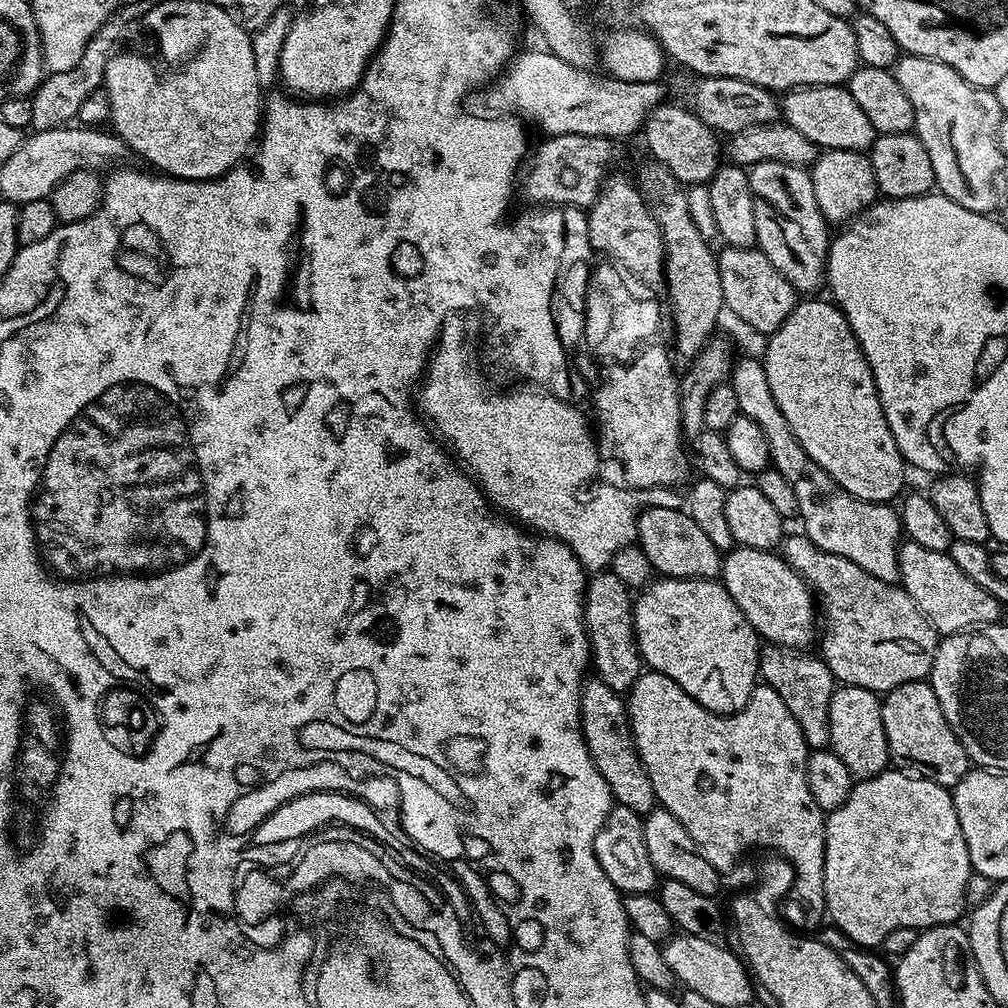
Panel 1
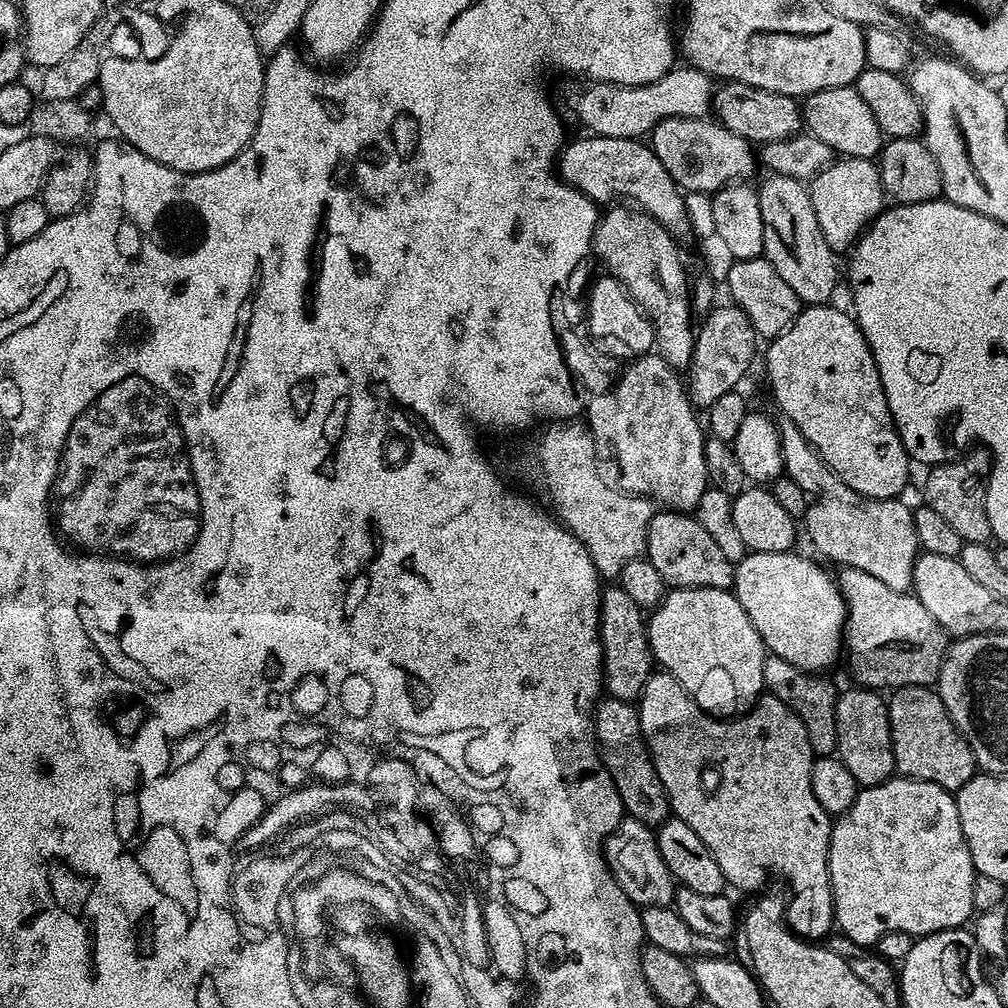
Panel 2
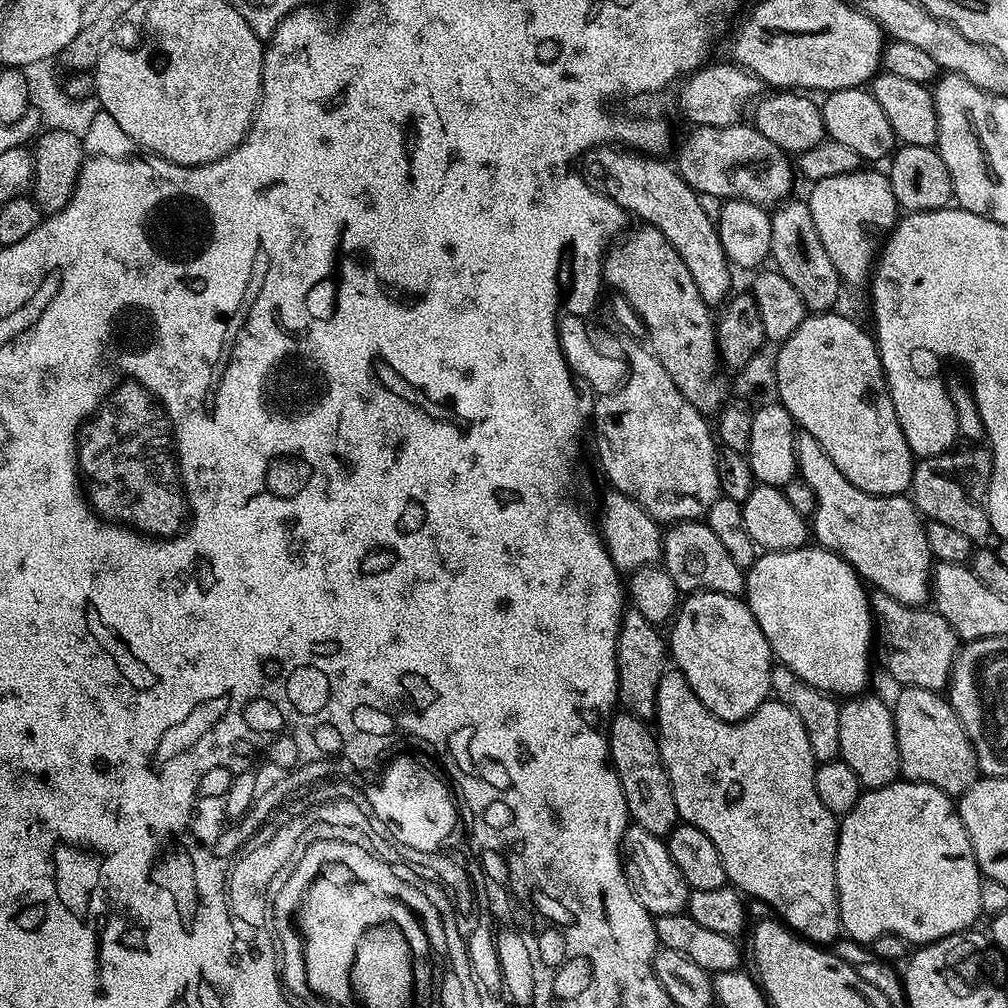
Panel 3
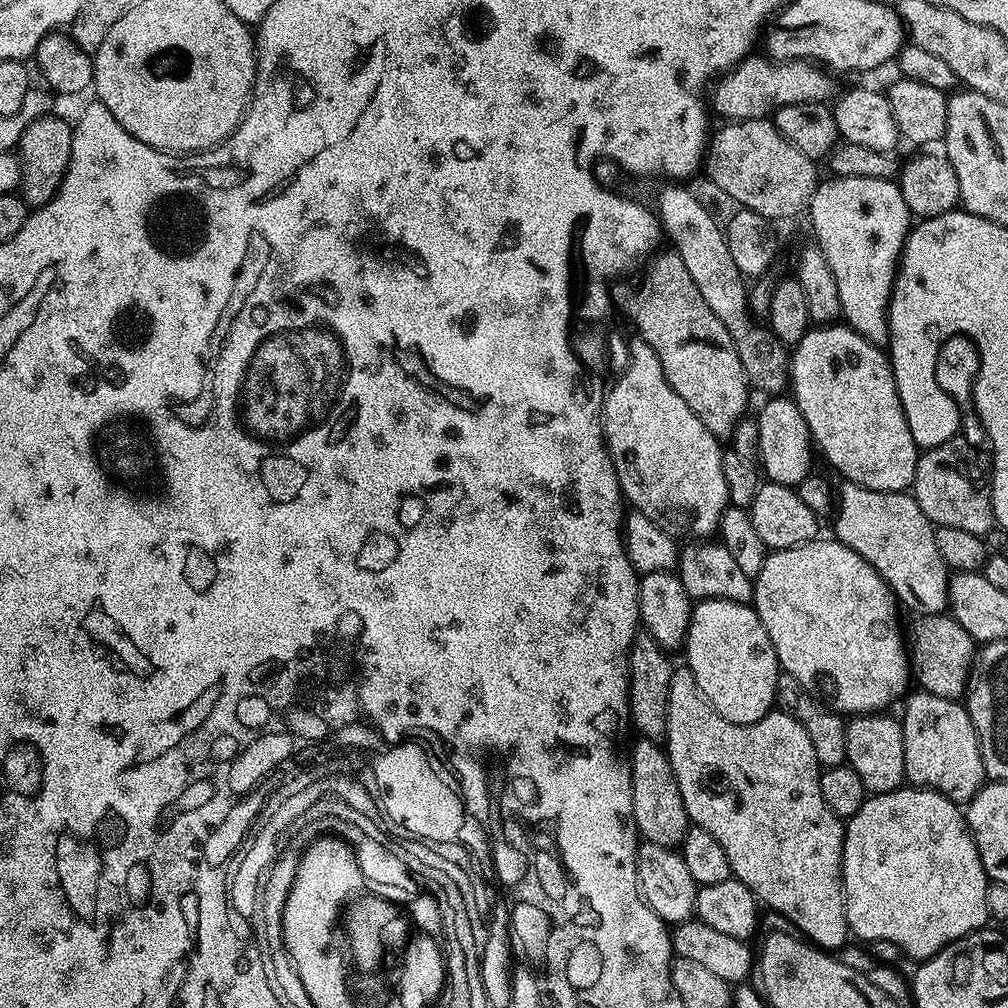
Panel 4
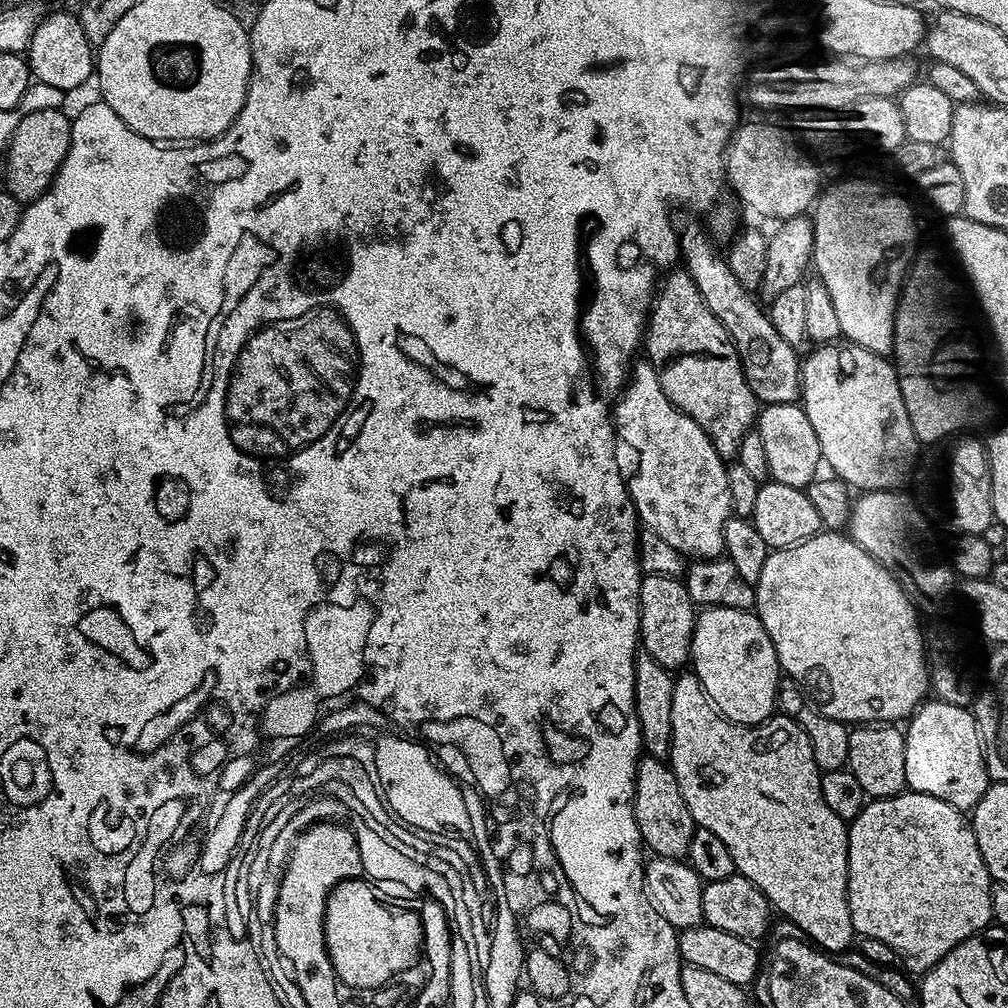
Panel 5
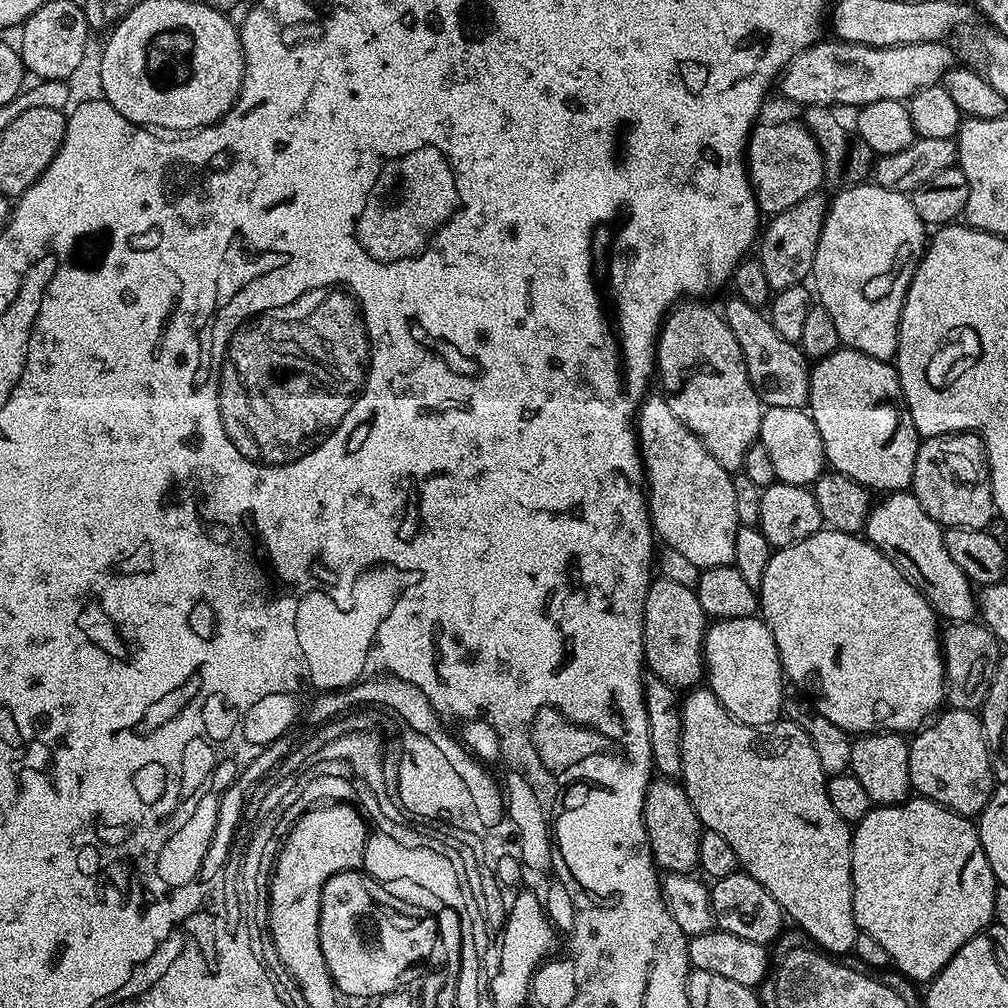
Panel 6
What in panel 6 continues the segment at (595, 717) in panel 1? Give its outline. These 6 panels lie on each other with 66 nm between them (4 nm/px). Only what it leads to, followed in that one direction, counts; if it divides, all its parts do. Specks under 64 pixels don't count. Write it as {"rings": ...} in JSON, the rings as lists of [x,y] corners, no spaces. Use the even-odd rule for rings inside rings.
{"rings":[[[656,778],[649,783],[644,799],[644,825],[657,869],[668,874],[692,874],[699,869],[698,842],[702,825],[690,798],[684,792],[683,783],[672,778]]]}

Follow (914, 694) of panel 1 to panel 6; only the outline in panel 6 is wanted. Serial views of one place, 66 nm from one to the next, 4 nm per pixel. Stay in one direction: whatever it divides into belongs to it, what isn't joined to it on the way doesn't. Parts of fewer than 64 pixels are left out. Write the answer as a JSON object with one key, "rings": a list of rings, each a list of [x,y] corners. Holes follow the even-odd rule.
{"rings":[[[957,708],[941,711],[931,723],[921,727],[911,737],[908,753],[910,782],[921,797],[941,804],[960,816],[979,817],[990,802],[998,781],[992,774],[992,755],[988,753],[984,737],[984,722],[976,712]]]}

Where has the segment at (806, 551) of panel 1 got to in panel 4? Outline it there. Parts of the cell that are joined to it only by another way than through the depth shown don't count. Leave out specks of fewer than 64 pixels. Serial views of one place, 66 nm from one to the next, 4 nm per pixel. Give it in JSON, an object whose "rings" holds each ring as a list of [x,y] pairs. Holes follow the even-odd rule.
{"rings":[[[930,614],[929,616],[917,615],[915,617],[916,620],[912,624],[912,629],[907,629],[906,632],[906,651],[910,657],[910,672],[914,677],[915,683],[916,680],[921,689],[925,692],[929,692],[930,694],[934,694],[938,698],[946,698],[947,700],[960,700],[961,697],[965,695],[967,686],[968,686],[968,669],[973,660],[976,659],[976,653],[978,651],[977,641],[974,641],[970,638],[970,634],[966,634],[966,630],[962,630],[962,626],[958,626],[958,622],[953,618],[951,614]]]}

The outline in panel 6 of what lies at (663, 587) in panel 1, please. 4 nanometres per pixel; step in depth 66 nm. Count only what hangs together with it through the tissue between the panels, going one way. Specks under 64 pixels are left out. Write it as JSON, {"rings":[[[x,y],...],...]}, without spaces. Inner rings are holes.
{"rings":[[[759,615],[750,618],[730,618],[717,620],[707,625],[704,633],[704,667],[706,684],[722,702],[722,706],[738,722],[760,728],[764,724],[775,724],[781,719],[786,695],[784,667],[780,665],[778,646],[774,634],[770,634],[767,624]]]}

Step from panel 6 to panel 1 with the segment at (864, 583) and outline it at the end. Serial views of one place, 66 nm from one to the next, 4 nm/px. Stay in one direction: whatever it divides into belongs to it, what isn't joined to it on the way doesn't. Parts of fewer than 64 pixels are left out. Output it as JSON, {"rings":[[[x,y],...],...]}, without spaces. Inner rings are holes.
{"rings":[[[733,548],[722,560],[722,583],[730,598],[734,598],[738,610],[746,614],[756,635],[767,643],[804,650],[812,639],[812,643],[817,639],[818,608],[812,605],[813,593],[803,578],[775,551]]]}

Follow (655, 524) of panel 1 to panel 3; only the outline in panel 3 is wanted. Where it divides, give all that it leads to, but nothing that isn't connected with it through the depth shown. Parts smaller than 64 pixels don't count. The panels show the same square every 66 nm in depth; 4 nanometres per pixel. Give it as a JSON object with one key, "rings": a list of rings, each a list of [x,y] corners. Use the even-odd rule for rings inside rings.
{"rings":[[[683,520],[681,524],[665,527],[660,542],[662,566],[674,578],[676,591],[681,594],[693,592],[717,592],[727,596],[743,597],[745,595],[745,569],[730,558],[730,554],[715,536],[714,530],[700,520]]]}

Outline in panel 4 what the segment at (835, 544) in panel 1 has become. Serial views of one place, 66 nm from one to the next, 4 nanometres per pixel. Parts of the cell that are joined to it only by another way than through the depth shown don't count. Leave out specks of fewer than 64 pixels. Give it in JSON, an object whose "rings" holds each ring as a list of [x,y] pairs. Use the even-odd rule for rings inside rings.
{"rings":[[[851,482],[841,485],[834,504],[835,539],[857,552],[912,614],[943,613],[948,608],[950,569],[942,562],[938,546],[934,546],[936,528],[922,514],[922,506],[918,506],[915,496],[908,492],[879,492]]]}

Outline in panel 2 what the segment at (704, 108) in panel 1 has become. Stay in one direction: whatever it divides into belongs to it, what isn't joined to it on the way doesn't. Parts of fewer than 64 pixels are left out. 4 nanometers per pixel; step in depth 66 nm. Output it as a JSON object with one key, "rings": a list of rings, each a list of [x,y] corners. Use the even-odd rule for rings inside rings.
{"rings":[[[725,83],[714,92],[714,116],[726,130],[744,136],[752,144],[766,145],[772,141],[797,135],[803,127],[802,108],[792,96],[751,88],[749,84]]]}

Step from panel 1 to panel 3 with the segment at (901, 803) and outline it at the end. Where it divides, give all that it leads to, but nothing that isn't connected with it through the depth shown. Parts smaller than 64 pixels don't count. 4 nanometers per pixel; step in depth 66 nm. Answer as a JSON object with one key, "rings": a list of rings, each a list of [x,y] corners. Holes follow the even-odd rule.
{"rings":[[[901,779],[895,784],[887,784],[881,788],[869,788],[861,791],[858,802],[838,824],[836,837],[836,889],[838,890],[838,906],[840,907],[840,926],[845,933],[849,932],[856,940],[871,942],[882,934],[898,934],[909,945],[923,946],[932,944],[956,932],[967,932],[973,927],[976,919],[981,919],[980,910],[980,882],[982,873],[976,865],[976,855],[968,837],[966,826],[962,822],[957,805],[953,797],[947,796],[929,784],[918,784],[914,780]]]}

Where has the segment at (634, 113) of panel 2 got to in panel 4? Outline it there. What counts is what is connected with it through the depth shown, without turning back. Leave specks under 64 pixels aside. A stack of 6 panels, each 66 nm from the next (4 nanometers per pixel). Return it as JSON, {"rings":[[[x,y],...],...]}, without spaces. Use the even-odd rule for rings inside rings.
{"rings":[[[756,55],[745,56],[715,81],[716,89],[712,92],[710,108],[713,113],[716,111],[718,115],[725,116],[725,121],[763,120],[771,117],[776,109],[792,103],[828,100],[827,96],[832,92],[833,77],[827,71],[821,70],[811,62],[773,62],[768,58],[762,60]]]}

